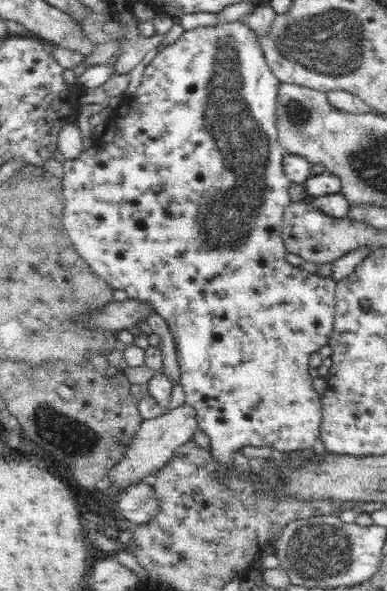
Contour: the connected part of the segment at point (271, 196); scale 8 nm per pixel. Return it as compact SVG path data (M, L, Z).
M240 19L185 30L176 42L161 47L150 64L146 65L136 92L126 98L129 105L127 113L121 117L113 114L112 119L101 128L91 150L84 151L78 159L63 163L62 222L76 252L114 290L124 289L129 298L151 303L153 311L167 320L175 338L184 402L197 411L197 427L209 436L210 450L225 470L233 468L233 453L247 445L269 445L278 454L311 448L320 435L322 401L313 388L309 359L323 345L328 345L334 329L337 303L337 282L331 276L311 275L305 269L292 267L285 258L287 251L280 227L284 210L292 203L288 193L292 181L283 169L283 159L287 153L278 143L276 129L277 93L281 82L269 68L257 35L247 26L247 22Z

